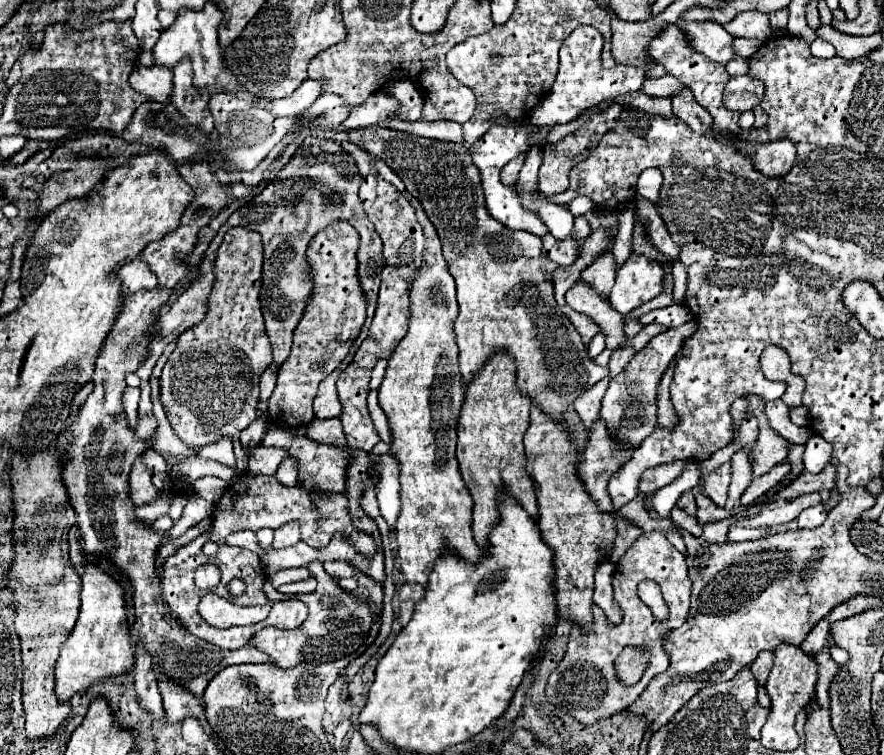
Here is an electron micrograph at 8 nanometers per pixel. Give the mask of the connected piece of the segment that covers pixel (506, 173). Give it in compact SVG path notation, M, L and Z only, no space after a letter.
M517 157L508 162L501 172L501 181L504 185L513 187L518 179L518 174L523 166L523 157Z

